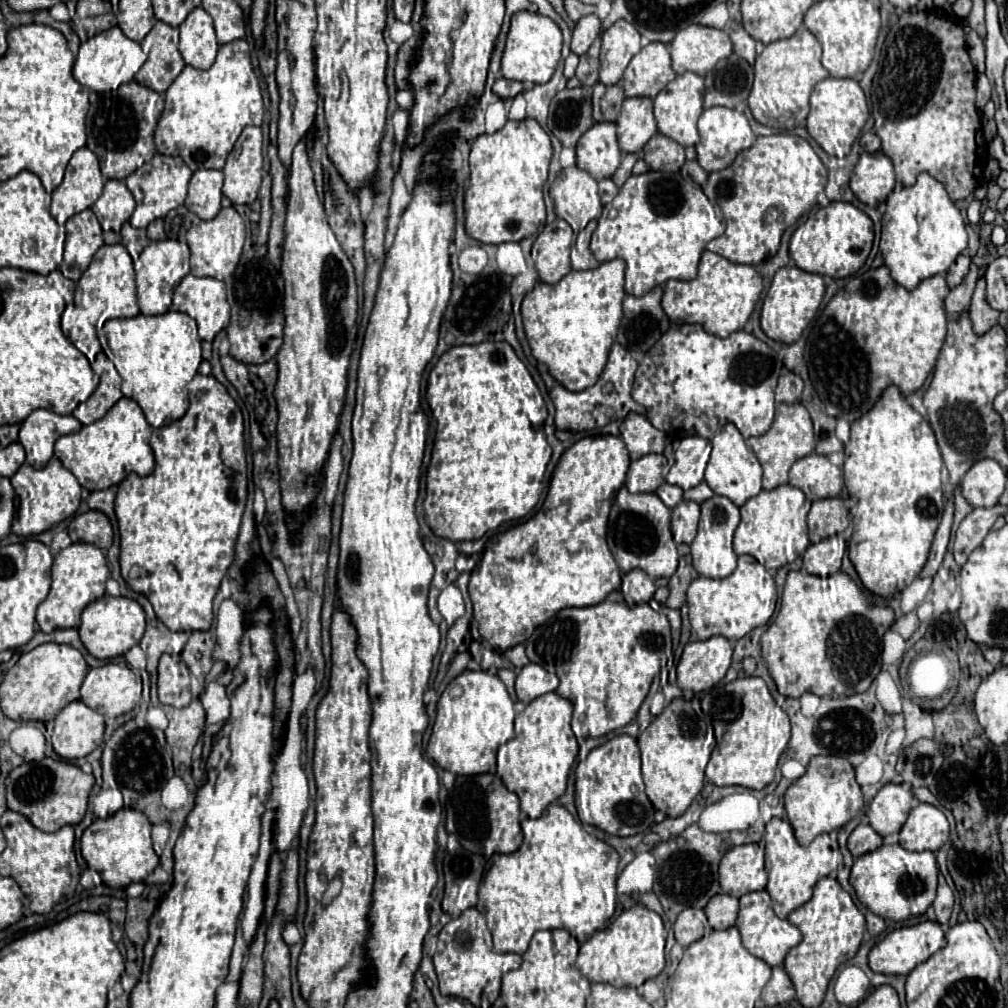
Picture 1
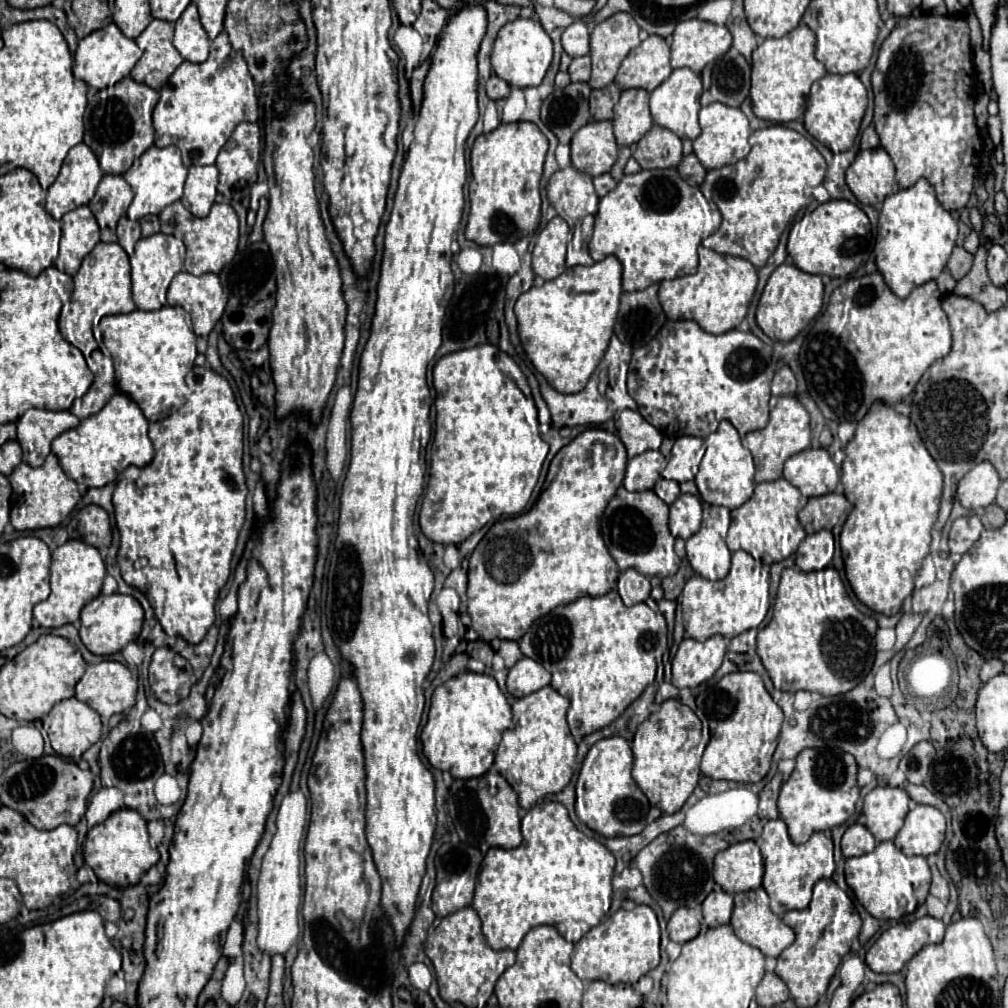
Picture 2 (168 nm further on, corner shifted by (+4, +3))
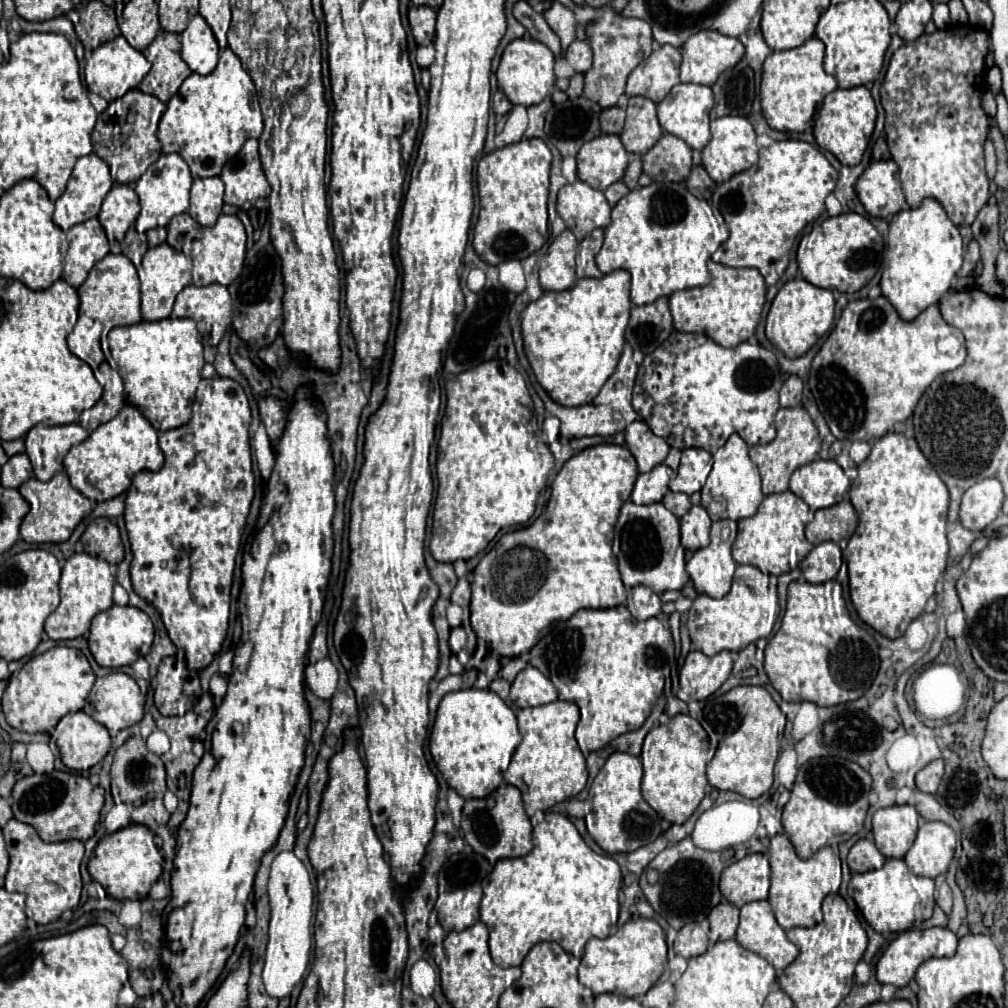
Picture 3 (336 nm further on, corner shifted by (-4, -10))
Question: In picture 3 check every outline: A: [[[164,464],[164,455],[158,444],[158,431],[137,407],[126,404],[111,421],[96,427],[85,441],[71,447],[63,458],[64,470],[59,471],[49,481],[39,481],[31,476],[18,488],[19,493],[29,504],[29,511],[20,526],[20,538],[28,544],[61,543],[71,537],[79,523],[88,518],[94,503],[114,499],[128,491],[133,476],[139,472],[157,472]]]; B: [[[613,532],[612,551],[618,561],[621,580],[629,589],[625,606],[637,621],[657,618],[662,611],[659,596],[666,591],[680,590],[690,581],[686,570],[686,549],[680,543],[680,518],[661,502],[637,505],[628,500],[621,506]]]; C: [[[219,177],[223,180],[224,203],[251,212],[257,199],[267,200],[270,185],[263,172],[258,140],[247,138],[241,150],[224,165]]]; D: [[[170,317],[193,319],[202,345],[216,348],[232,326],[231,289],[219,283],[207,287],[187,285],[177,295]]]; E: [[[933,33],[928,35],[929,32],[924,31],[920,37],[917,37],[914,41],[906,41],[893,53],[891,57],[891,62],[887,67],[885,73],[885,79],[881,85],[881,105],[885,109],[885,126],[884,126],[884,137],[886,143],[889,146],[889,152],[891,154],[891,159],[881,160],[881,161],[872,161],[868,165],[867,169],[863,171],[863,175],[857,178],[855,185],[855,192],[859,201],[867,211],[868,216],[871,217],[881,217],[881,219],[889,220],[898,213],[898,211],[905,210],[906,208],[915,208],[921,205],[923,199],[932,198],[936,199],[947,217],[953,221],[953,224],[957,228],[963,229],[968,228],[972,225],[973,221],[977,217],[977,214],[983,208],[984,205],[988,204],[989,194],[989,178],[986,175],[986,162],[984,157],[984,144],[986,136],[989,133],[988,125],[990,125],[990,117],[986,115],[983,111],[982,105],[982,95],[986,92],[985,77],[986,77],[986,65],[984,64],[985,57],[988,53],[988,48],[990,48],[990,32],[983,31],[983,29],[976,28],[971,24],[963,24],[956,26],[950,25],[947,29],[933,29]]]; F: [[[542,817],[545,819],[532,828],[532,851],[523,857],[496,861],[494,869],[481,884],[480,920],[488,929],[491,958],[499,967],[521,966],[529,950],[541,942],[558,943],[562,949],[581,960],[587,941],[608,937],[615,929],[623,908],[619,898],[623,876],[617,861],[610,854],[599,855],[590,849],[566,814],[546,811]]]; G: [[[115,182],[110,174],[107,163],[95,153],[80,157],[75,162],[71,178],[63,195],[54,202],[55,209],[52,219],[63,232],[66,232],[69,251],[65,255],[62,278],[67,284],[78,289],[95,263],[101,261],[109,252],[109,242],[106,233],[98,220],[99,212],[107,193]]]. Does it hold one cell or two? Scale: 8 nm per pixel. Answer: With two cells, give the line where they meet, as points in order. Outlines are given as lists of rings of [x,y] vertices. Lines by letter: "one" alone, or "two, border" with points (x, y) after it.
A: two, border (65, 470), (69, 482), (93, 503)
B: two, border (629, 589), (637, 584), (644, 584), (659, 595)
C: one
D: one
E: two, border (892, 157), (892, 160), (898, 167), (901, 190), (908, 207)
F: one
G: two, border (97, 218), (91, 217), (74, 224), (65, 231)

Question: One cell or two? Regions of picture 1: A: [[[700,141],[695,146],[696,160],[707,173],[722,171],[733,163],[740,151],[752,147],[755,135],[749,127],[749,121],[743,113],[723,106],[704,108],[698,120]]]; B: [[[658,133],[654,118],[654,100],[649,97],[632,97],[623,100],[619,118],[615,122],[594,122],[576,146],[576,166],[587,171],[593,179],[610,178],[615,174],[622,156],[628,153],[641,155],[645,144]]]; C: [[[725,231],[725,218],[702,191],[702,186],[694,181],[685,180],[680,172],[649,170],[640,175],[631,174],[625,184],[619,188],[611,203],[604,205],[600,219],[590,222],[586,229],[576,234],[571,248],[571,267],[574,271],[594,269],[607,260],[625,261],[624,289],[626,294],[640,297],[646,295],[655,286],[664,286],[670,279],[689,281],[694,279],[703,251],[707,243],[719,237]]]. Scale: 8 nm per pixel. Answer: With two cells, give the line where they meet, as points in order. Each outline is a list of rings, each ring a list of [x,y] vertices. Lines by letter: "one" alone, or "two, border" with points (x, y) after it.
A: one
B: two, border (615, 122), (618, 148), (622, 155)
C: two, border (595, 223), (589, 236), (589, 248), (600, 262)

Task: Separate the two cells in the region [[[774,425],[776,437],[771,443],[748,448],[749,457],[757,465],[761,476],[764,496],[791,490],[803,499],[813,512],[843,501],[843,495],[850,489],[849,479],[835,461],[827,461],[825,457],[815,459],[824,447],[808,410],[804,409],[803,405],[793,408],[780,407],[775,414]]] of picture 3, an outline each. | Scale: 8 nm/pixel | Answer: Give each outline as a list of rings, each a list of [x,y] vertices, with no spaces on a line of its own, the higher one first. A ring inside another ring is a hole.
[[[804,406],[784,408],[780,407],[775,414],[776,437],[767,445],[754,445],[748,448],[751,461],[757,465],[762,479],[764,496],[788,491],[792,473],[798,467],[812,463],[818,456],[820,449],[824,449],[819,439],[817,426],[813,417]]]
[[[825,457],[815,459],[807,465],[802,465],[792,473],[789,490],[803,499],[813,512],[831,507],[843,501],[843,495],[850,489],[849,479],[839,466],[835,461],[825,460]]]

